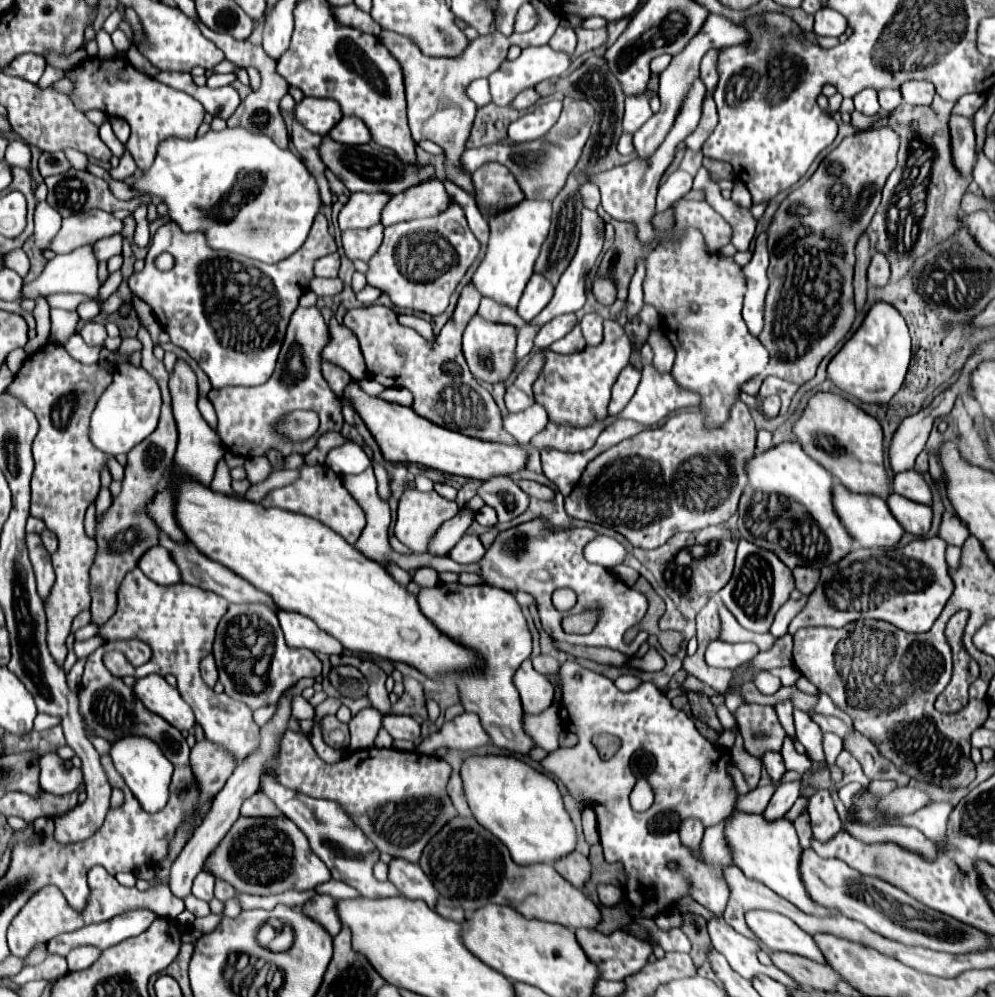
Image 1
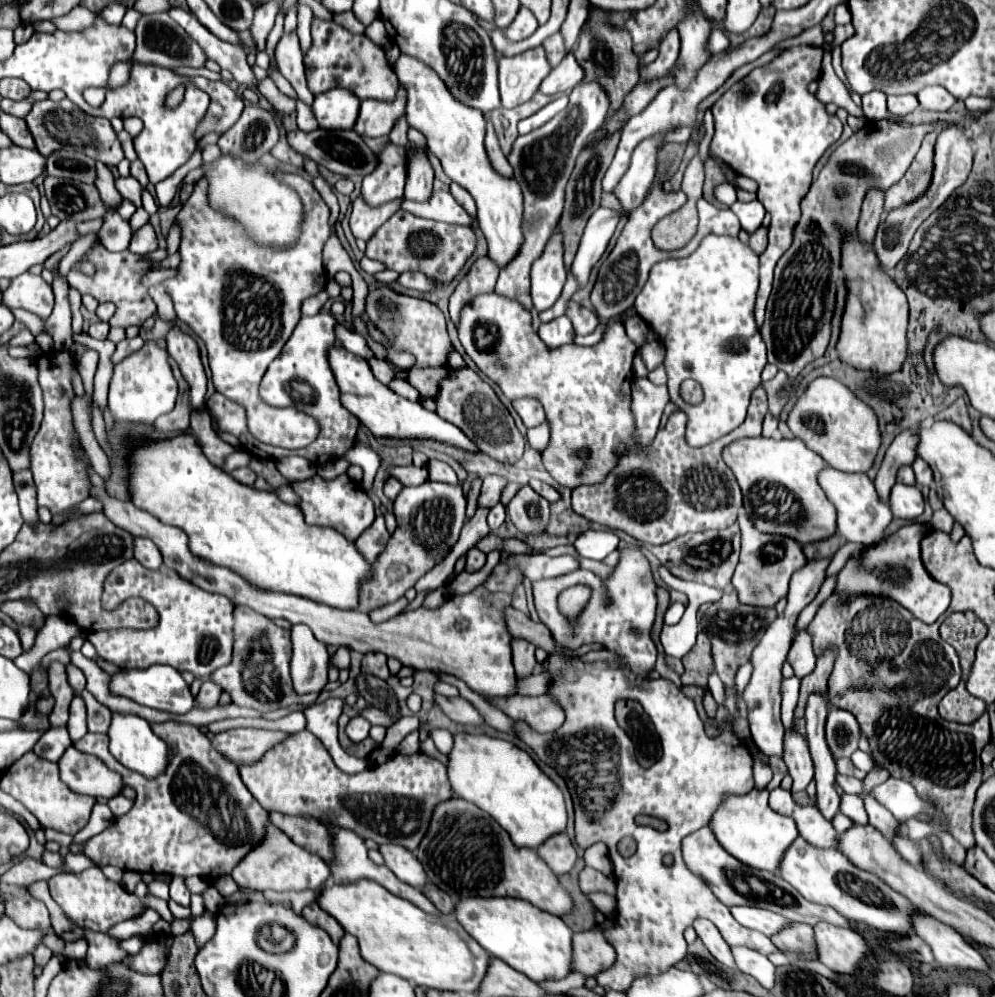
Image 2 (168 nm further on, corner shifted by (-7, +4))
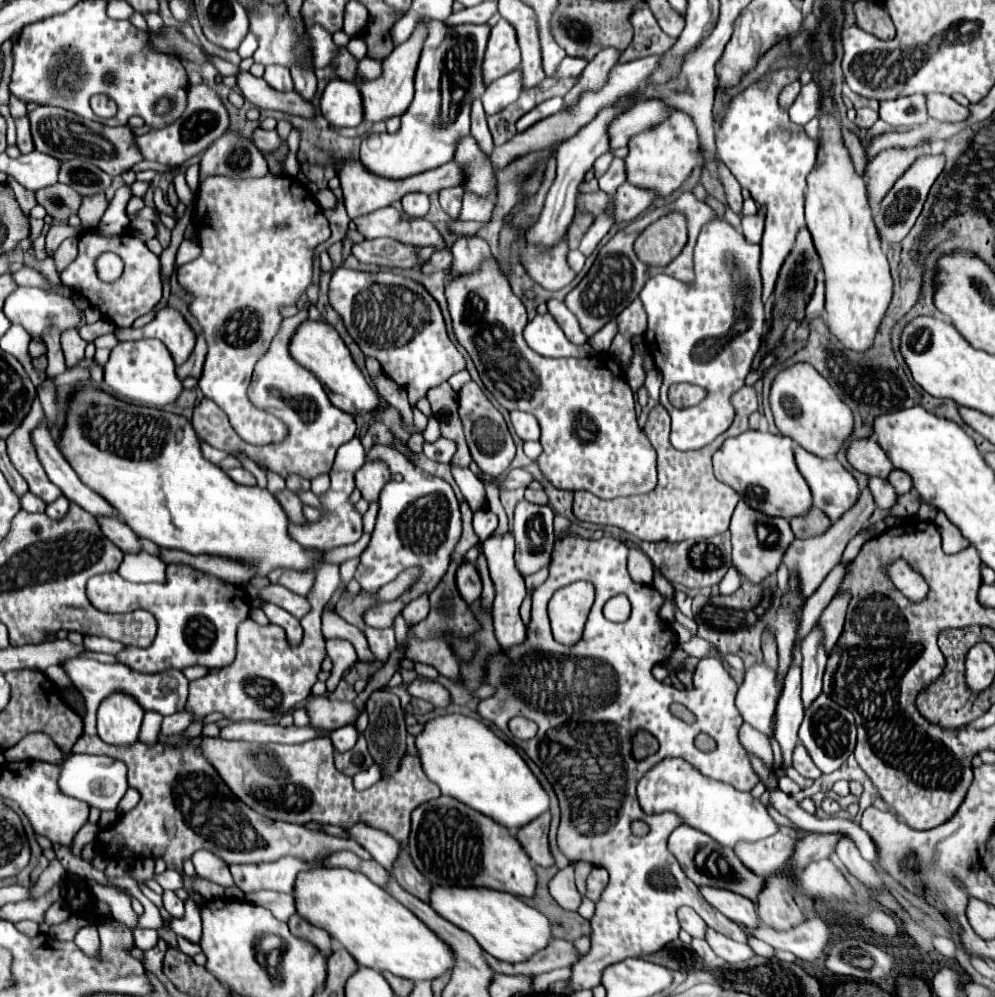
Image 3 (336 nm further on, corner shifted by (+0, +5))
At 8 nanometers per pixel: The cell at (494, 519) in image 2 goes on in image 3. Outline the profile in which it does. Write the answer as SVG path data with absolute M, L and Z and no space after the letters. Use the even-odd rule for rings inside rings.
M488 508L486 510L478 510L474 514L474 532L478 534L480 542L484 542L484 538L488 538L498 526L498 516L494 512L490 512Z

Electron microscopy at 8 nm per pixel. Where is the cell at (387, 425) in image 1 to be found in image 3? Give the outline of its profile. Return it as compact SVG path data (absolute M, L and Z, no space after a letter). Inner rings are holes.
M310 318L304 320L292 334L288 350L292 354L292 360L296 360L300 366L310 370L320 380L320 384L324 386L324 392L328 394L330 402L336 408L348 410L348 414L354 414L354 416L358 414L364 416L378 404L376 392L370 388L370 384L366 384L366 378L354 364L346 344L328 322L310 320Z

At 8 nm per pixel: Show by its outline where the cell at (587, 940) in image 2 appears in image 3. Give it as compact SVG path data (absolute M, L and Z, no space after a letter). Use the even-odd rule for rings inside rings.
M552 940L544 950L538 950L532 958L518 962L518 964L510 964L498 958L492 958L488 952L484 952L484 958L488 962L488 966L492 970L496 970L498 974L522 974L522 976L536 976L536 974L544 974L556 968L564 968L570 966L574 960L578 960L578 954L574 950L574 946L570 942L564 940Z

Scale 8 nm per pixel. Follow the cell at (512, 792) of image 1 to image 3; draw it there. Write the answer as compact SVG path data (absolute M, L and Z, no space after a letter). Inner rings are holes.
M462 714L436 716L416 736L416 748L422 770L444 796L468 804L512 832L548 810L548 794L516 748L498 738L480 720Z

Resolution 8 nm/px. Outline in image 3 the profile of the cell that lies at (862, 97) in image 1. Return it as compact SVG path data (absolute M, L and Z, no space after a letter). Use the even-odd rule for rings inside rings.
M860 108L858 114L856 114L854 124L856 124L856 128L860 128L860 130L870 130L876 120L878 120L878 112L874 112L874 110L870 110L870 108Z

